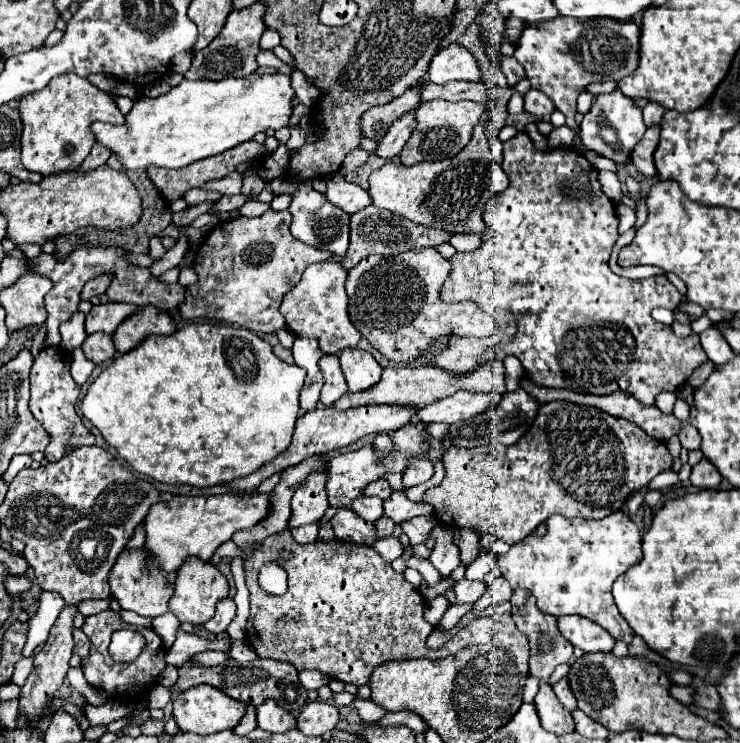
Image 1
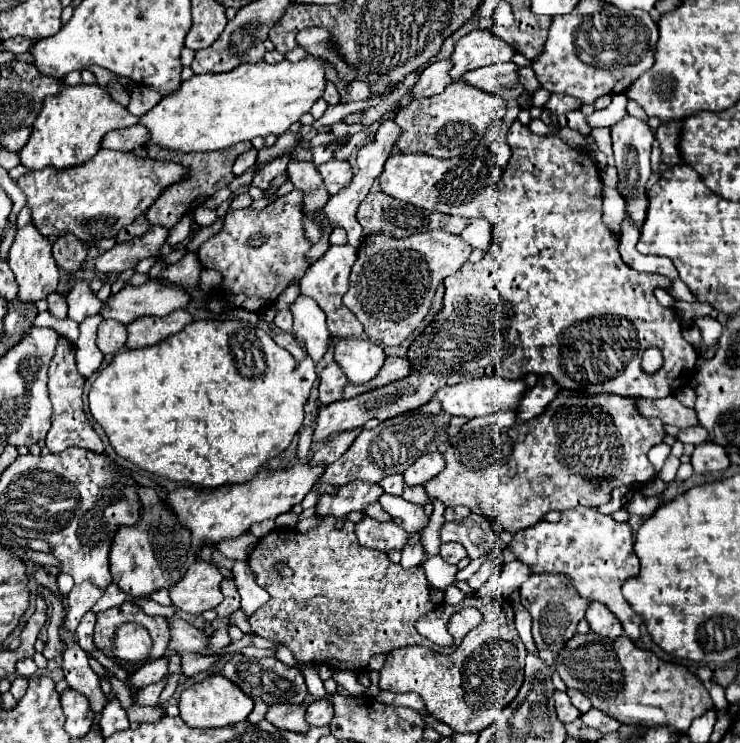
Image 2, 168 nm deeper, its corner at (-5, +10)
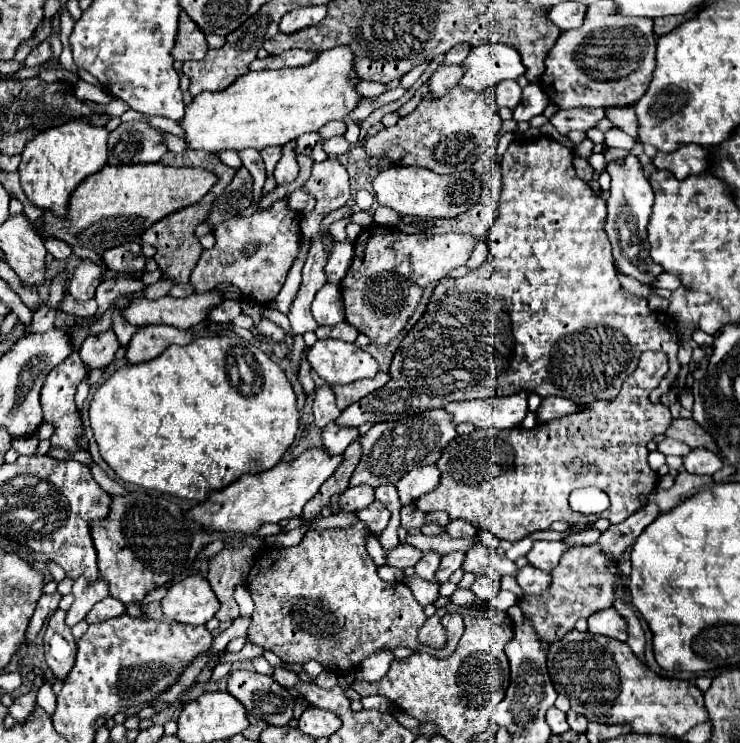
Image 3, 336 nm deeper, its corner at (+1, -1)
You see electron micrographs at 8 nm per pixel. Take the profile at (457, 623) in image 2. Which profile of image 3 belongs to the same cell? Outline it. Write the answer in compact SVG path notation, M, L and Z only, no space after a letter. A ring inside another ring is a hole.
M354 523L346 529L326 529L326 531L308 531L304 541L290 549L270 549L262 555L256 555L254 567L248 575L248 589L256 603L252 613L252 623L248 627L248 639L254 645L260 645L266 651L276 653L288 663L308 663L316 659L324 669L342 673L358 667L362 659L370 653L388 647L412 647L416 651L426 651L434 657L448 657L454 653L456 643L464 631L462 617L458 613L446 613L441 620L446 629L446 647L434 649L418 641L418 629L424 625L424 609L414 599L412 591L404 583L390 587L378 577L376 565L366 551L366 539L370 531L364 523Z

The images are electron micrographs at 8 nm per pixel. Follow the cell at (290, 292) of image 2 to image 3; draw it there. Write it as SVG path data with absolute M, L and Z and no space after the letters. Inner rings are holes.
M290 141L290 143L286 143L282 147L282 157L276 163L274 177L276 177L278 185L290 183L290 181L294 181L298 177L298 163L296 163L296 153L294 153L294 141Z

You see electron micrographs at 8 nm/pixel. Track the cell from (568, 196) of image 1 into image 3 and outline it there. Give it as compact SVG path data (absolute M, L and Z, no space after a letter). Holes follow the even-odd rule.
M536 137L530 141L514 141L510 143L508 151L504 153L502 159L502 199L500 199L498 211L499 215L488 231L486 237L486 245L488 245L488 257L486 261L470 271L464 277L452 279L452 277L444 277L436 287L434 293L428 301L428 307L424 311L424 315L418 319L418 323L406 333L406 337L402 339L398 351L394 353L394 359L390 363L390 381L374 391L372 395L366 395L362 401L356 401L354 405L350 405L344 413L340 413L340 417L336 419L338 425L342 427L358 427L362 423L380 423L380 421L396 421L400 417L406 417L410 413L422 413L426 409L436 409L436 407L444 407L450 401L468 401L468 399L486 399L486 397L498 397L498 395L510 395L512 391L528 391L528 393L538 393L540 397L566 397L572 399L578 405L590 405L592 401L598 399L614 399L620 393L620 387L624 383L624 379L628 379L628 375L636 369L638 359L642 355L642 351L648 349L658 349L668 353L670 357L670 371L664 377L664 383L660 387L656 387L656 391L650 393L650 401L658 403L660 397L664 393L670 391L676 375L680 373L680 363L678 363L678 333L676 333L676 323L668 313L652 313L648 309L648 303L644 297L636 297L628 291L622 289L614 263L612 263L612 247L608 243L606 231L604 231L604 219L606 219L606 201L600 199L598 195L594 195L594 191L588 187L586 181L576 177L574 165L574 151L570 147L560 145L558 141L550 139L550 137Z

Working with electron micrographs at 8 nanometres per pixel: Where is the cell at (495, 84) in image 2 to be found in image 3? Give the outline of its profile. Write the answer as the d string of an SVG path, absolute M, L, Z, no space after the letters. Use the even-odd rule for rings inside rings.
M512 79L496 85L496 87L490 89L488 93L494 93L494 105L496 105L498 109L500 109L500 107L510 107L510 109L514 109L514 107L520 103L520 99L522 99L522 89L520 89L520 85L518 85L516 81L512 81Z

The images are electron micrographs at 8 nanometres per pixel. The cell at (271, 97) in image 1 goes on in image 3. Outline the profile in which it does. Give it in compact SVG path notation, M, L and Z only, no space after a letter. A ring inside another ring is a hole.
M334 47L326 49L316 55L316 59L310 65L294 67L294 69L278 69L278 71L252 71L236 79L228 89L220 93L200 93L194 97L194 101L186 107L186 115L182 119L182 129L186 131L188 149L194 151L208 151L218 153L226 149L242 151L248 147L264 149L268 145L286 145L288 141L298 139L304 133L318 131L328 121L348 121L348 115L358 107L362 95L356 91L356 85L360 83L356 71L354 71L354 55L348 47Z

